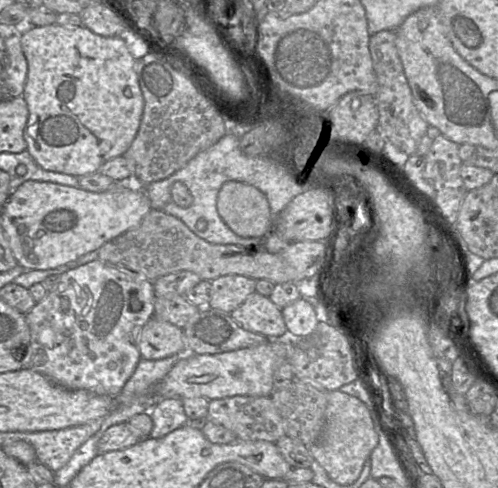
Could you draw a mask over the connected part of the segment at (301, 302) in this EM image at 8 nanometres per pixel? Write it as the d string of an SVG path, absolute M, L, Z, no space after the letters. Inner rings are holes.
M302 298L284 307L282 315L287 330L295 337L311 335L319 323L314 307Z

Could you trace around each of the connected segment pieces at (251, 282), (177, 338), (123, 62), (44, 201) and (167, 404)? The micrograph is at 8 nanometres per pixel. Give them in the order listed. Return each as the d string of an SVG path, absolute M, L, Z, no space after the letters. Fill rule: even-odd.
M225 275L211 281L212 297L207 307L231 314L256 291L257 280L243 275Z
M152 317L141 330L139 351L146 360L160 360L186 351L183 329Z
M59 24L33 27L22 35L21 46L28 63L28 76L22 96L27 102L29 118L24 129L27 151L44 170L76 177L93 174L108 160L122 156L135 139L144 111L144 97L136 73L136 60L121 37L103 37L85 26L67 27Z
M134 179L115 181L109 190L90 192L53 182L28 180L11 192L2 208L2 228L18 265L26 270L48 270L74 262L85 254L97 251L105 243L137 227L152 209L144 187Z
M162 398L150 410L153 428L150 438L161 438L172 431L188 425L182 400L179 398Z

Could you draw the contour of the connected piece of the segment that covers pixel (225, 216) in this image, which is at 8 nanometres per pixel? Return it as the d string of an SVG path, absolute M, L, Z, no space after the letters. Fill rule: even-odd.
M235 180L223 184L217 210L226 225L242 238L264 239L273 230L268 199L250 184Z

